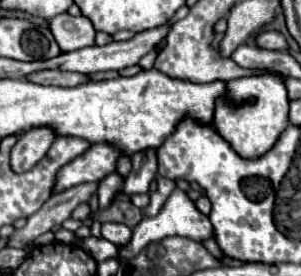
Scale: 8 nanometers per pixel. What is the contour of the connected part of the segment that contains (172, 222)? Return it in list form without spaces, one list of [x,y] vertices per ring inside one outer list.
[[[176,188],[174,193],[168,197],[168,201],[164,203],[164,207],[158,211],[156,217],[152,219],[142,219],[142,223],[138,227],[134,227],[134,235],[132,235],[132,243],[128,247],[124,247],[124,251],[120,251],[120,255],[124,255],[124,259],[140,253],[148,243],[152,241],[160,241],[164,237],[188,237],[188,239],[194,239],[194,241],[206,241],[206,239],[212,239],[214,237],[214,229],[212,229],[212,223],[206,215],[202,215],[194,201],[186,195],[186,192],[180,188]]]

